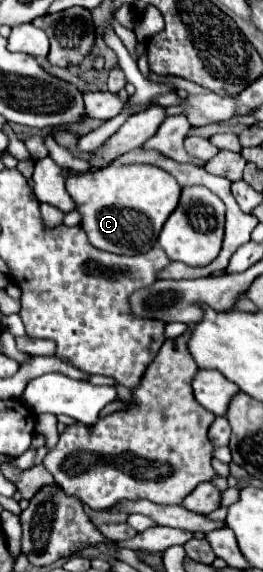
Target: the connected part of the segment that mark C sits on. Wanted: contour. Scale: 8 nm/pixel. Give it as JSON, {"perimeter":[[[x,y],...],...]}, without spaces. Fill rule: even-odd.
{"perimeter":[[[112,163],[102,169],[74,173],[66,181],[66,189],[76,201],[76,211],[82,215],[80,225],[94,247],[118,255],[136,255],[156,245],[164,221],[178,205],[182,187],[160,167]]]}

